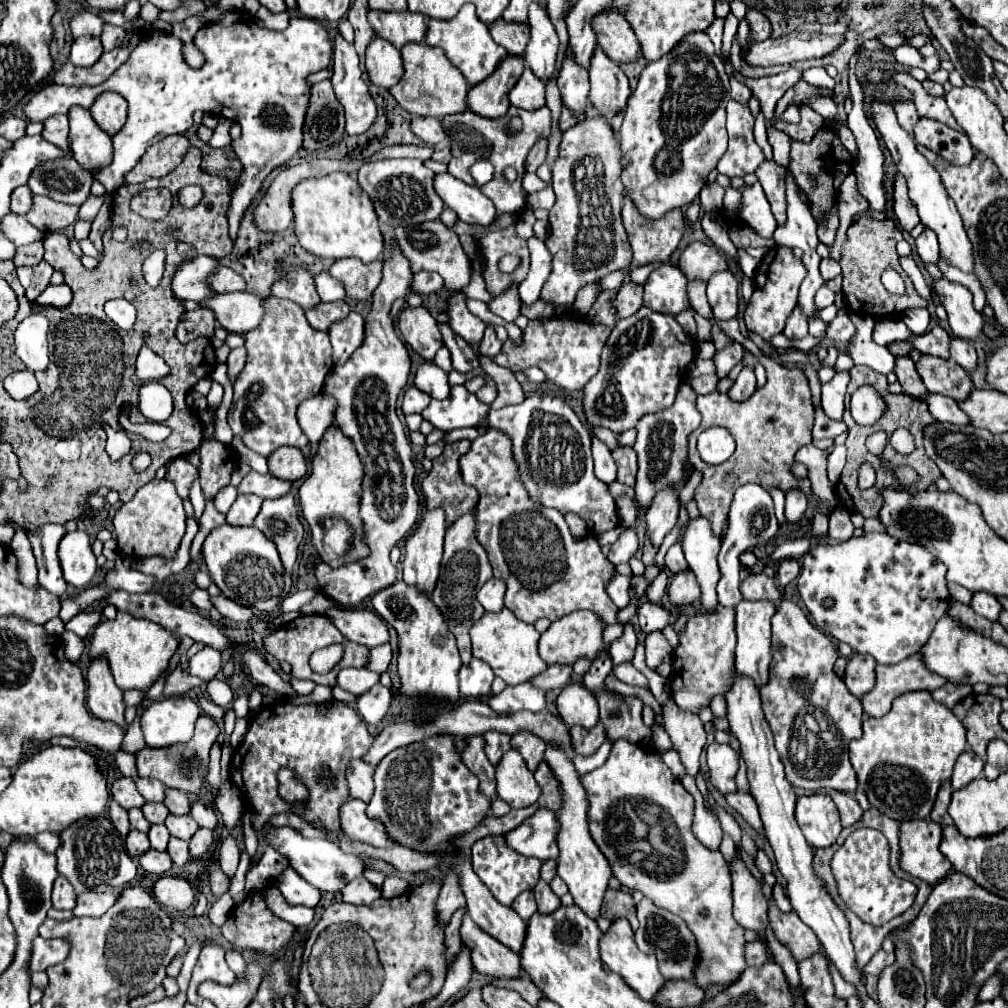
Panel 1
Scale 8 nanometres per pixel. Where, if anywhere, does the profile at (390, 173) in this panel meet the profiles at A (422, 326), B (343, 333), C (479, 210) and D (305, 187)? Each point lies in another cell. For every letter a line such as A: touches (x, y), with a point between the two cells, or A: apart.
A: apart
B: apart
C: touches (437, 193)
D: touches (370, 199)

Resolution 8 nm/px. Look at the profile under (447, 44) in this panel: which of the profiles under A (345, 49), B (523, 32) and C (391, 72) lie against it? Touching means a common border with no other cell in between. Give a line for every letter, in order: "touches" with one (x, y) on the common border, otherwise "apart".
A: apart
B: touches (496, 43)
C: apart

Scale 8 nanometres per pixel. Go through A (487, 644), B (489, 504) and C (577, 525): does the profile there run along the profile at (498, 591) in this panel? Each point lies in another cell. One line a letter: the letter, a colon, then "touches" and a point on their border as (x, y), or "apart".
A: touches (495, 612)
B: touches (506, 587)
C: apart

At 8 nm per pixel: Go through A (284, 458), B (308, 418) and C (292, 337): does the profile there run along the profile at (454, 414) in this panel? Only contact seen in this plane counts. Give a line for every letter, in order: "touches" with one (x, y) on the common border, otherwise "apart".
A: apart
B: apart
C: apart

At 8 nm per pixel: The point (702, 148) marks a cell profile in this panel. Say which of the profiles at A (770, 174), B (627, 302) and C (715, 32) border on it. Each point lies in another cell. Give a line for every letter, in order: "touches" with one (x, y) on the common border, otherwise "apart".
A: apart
B: apart
C: touches (713, 44)

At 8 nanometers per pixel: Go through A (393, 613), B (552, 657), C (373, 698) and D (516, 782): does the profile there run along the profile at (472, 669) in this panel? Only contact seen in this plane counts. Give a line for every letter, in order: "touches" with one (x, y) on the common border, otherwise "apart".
A: touches (457, 682)
B: apart
C: apart
D: apart

